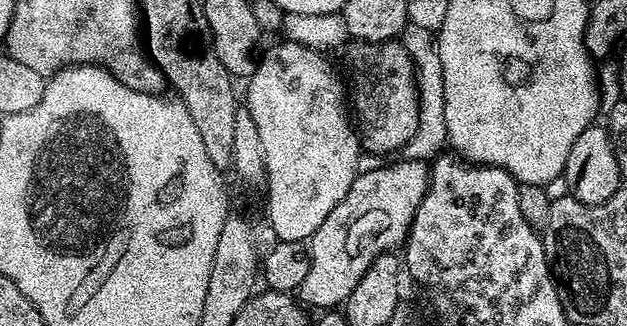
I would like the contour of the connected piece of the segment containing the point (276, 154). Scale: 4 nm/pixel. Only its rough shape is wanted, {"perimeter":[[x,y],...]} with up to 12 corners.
{"perimeter":[[262,51],[245,104],[280,242],[306,243],[361,170],[344,79]]}

